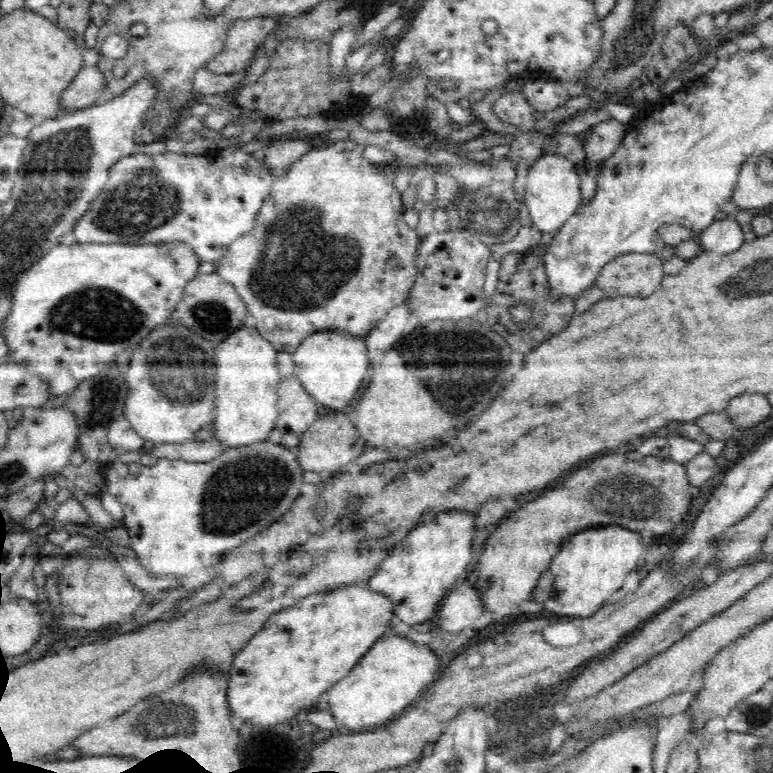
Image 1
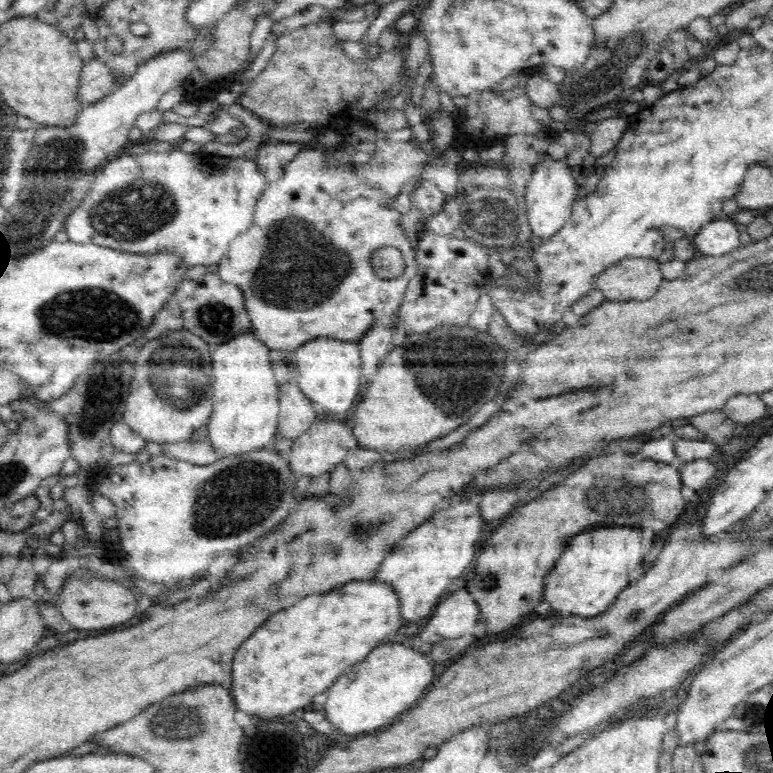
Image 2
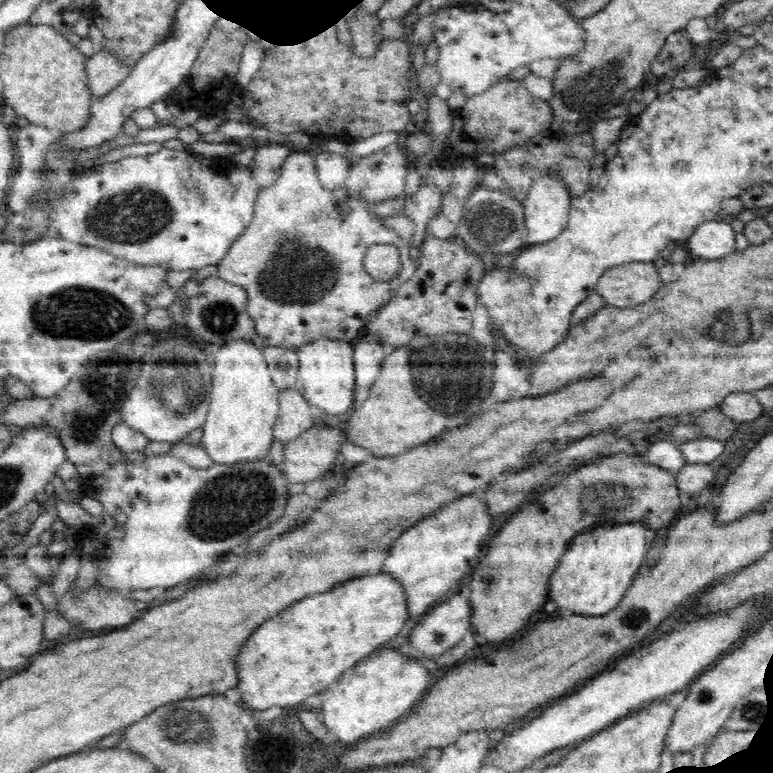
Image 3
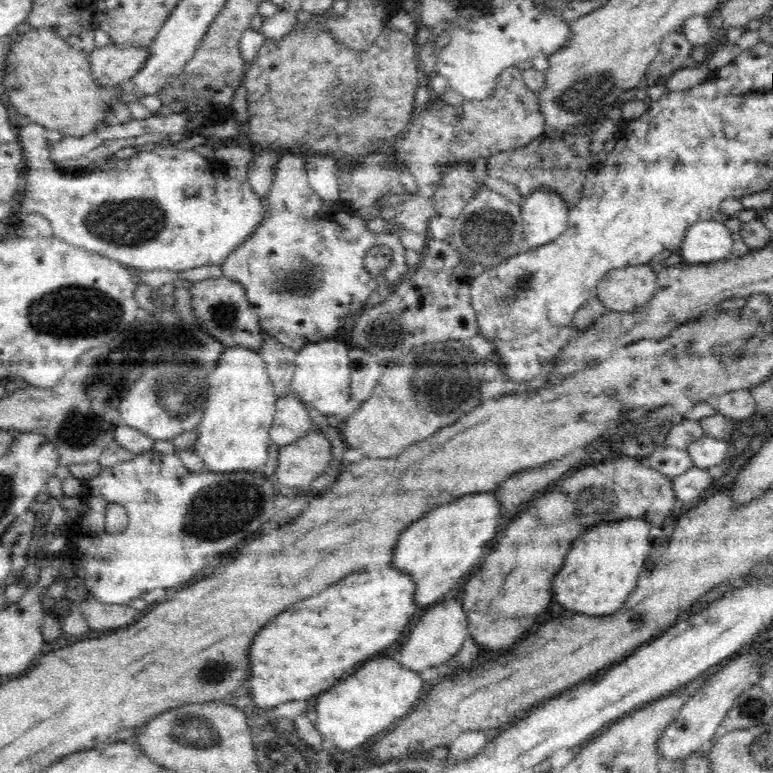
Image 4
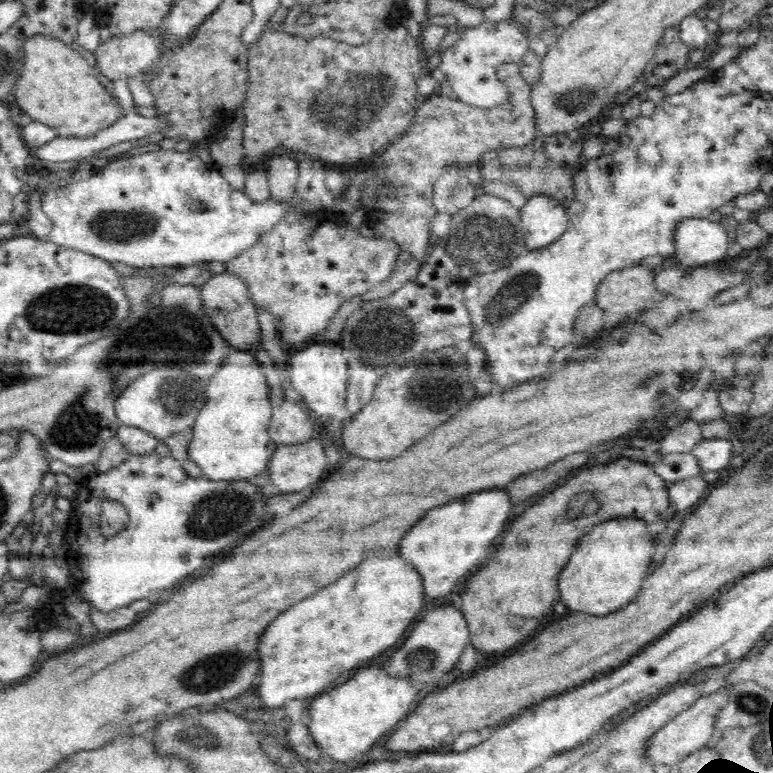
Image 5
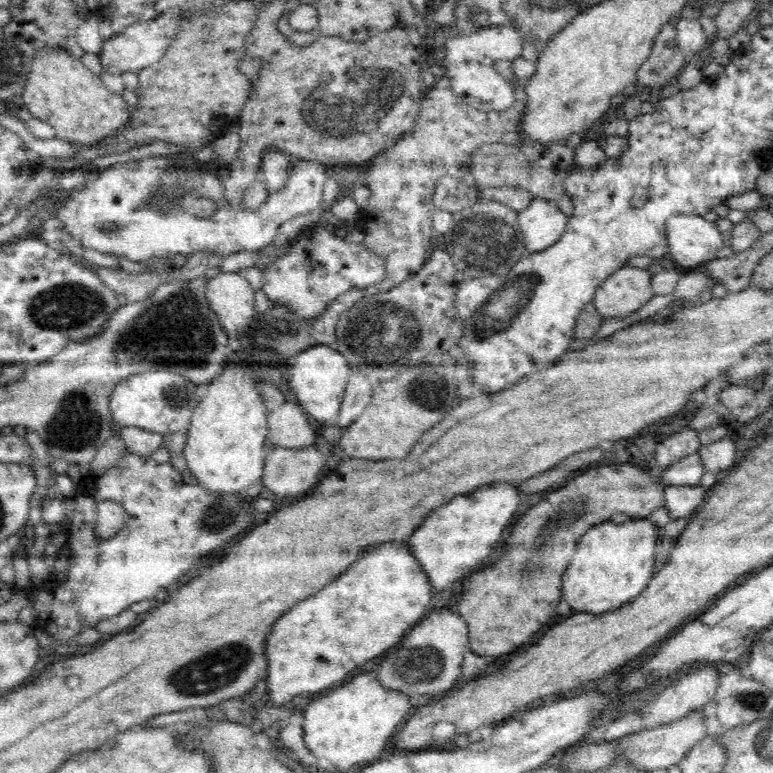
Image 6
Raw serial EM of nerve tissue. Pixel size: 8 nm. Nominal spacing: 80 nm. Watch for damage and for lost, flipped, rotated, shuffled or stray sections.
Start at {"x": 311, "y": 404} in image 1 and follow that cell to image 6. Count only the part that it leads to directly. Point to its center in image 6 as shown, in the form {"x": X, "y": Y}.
{"x": 288, "y": 426}

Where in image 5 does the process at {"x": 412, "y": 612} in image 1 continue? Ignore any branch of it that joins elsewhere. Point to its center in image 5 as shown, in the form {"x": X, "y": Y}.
{"x": 451, "y": 541}

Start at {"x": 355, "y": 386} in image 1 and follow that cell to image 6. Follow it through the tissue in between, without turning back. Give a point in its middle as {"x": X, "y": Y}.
{"x": 319, "y": 376}

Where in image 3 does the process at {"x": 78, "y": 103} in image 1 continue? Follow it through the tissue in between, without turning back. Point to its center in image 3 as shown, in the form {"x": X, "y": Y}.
{"x": 105, "y": 73}

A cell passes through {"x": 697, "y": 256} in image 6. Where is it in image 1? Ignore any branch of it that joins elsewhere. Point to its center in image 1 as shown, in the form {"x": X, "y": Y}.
{"x": 726, "y": 237}

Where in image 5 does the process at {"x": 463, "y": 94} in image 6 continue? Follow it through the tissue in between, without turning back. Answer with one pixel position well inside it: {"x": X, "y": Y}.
{"x": 471, "y": 66}

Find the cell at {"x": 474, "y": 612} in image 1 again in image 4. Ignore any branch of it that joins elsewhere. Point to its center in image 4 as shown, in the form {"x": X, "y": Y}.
{"x": 438, "y": 638}

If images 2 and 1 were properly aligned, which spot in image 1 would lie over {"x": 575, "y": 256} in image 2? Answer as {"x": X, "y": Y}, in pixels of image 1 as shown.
{"x": 575, "y": 256}

